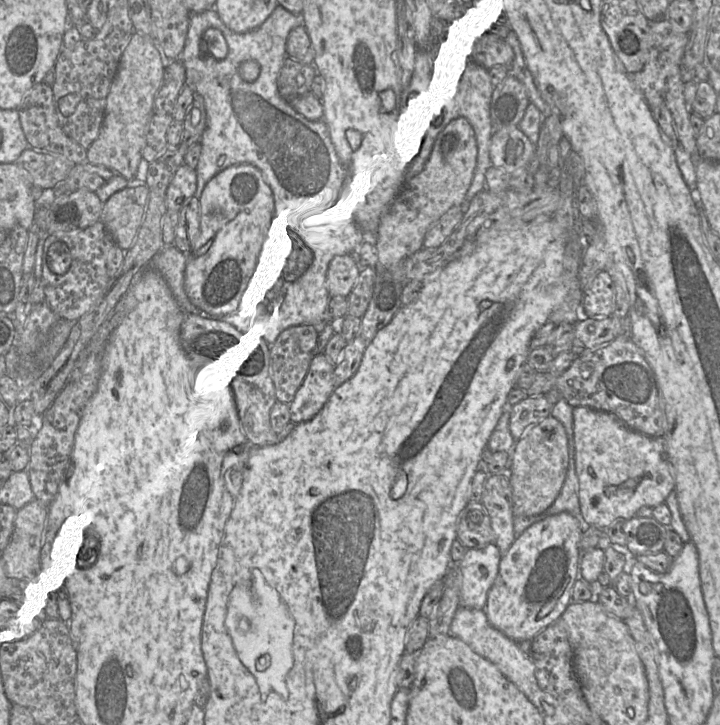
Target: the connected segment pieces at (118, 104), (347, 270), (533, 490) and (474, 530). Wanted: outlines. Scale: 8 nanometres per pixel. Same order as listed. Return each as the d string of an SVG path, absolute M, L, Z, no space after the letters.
M135 31L123 51L106 99L98 138L87 149L87 162L104 166L127 180L133 180L143 160L147 134L167 63L154 41Z
M351 254L335 255L328 263L326 272L326 287L330 297L347 297L359 276Z
M549 415L529 427L525 434L514 442L510 451L509 478L514 516L535 516L544 513L559 495L567 473L569 453L564 426Z
M469 501L459 515L457 539L468 549L483 548L494 543L490 516L481 502Z

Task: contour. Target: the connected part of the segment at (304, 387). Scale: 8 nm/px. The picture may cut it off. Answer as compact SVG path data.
M315 352L303 382L289 404L292 423L309 420L322 408L335 389L334 368L322 352Z

